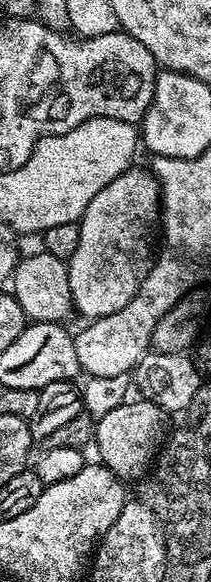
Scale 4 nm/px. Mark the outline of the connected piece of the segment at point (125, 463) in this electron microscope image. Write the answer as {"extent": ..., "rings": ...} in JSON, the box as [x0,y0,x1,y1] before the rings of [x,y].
{"extent":[94,398,168,482],"rings":[[[136,398],[134,402],[125,400],[118,407],[102,414],[95,423],[94,435],[99,461],[124,482],[138,477],[141,479],[165,437],[168,418],[167,411],[143,398]]]}

